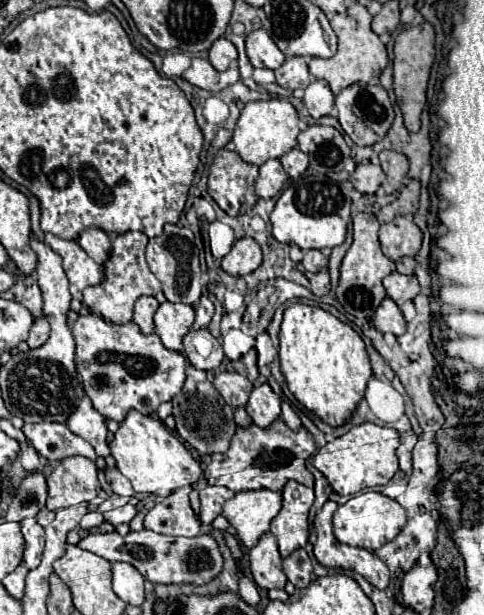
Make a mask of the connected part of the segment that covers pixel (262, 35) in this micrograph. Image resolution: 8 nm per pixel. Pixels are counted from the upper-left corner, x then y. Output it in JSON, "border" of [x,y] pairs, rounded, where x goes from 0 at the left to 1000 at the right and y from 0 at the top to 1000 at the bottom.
{"border":[[[525,49],[508,62],[508,85],[525,111],[558,111],[570,114],[587,104],[587,88],[562,68],[550,49]]]}

